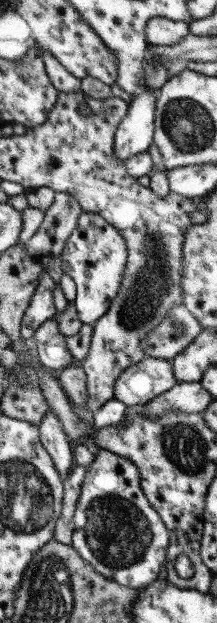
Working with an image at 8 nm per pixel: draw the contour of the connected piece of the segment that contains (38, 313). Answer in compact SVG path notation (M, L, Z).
M45 270L38 274L38 284L30 296L30 301L24 310L20 322L19 335L29 342L30 337L36 332L38 326L56 313L54 301L52 301L52 290L54 283Z

